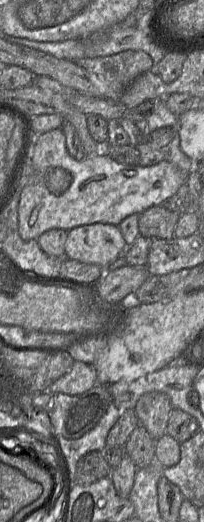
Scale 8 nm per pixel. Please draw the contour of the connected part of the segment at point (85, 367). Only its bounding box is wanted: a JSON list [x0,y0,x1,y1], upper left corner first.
[51,361,97,395]

